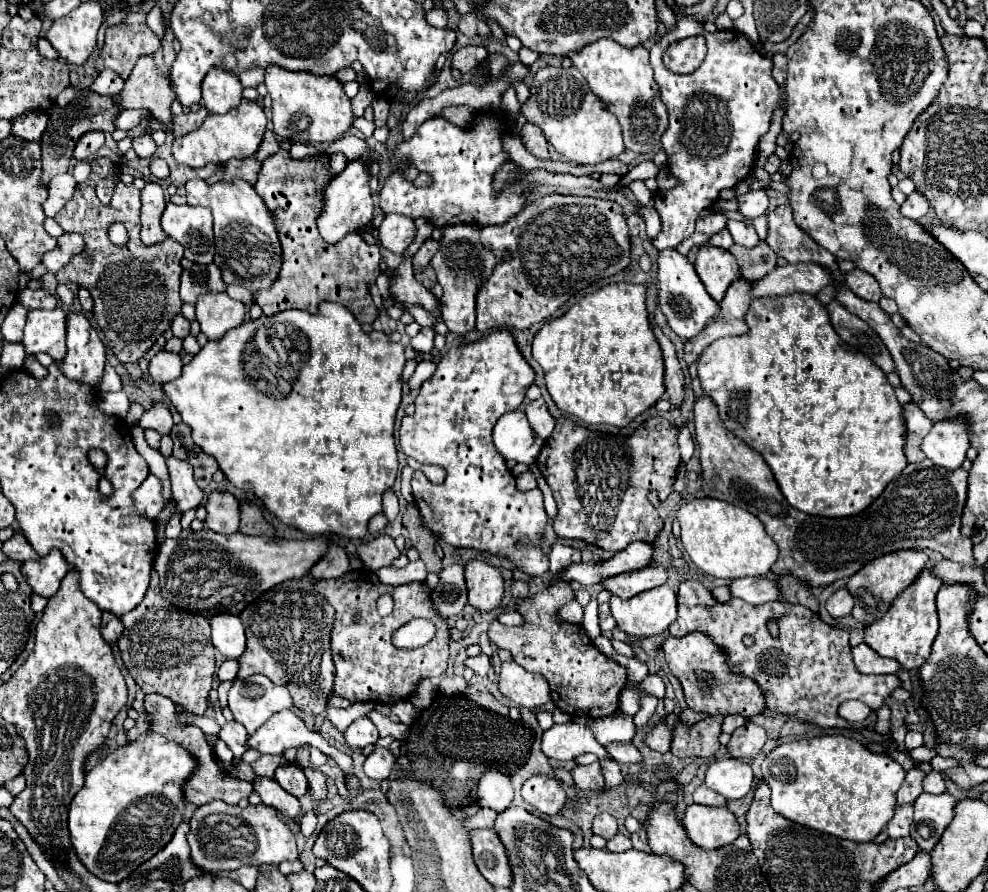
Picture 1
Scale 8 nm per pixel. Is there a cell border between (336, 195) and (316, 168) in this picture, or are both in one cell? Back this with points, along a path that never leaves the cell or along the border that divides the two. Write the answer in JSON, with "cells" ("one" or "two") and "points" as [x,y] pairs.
{"cells":"two","points":[[334,178],[329,186],[327,186],[324,195],[324,208],[317,220],[320,235],[329,244],[336,244],[347,234],[359,231]]}

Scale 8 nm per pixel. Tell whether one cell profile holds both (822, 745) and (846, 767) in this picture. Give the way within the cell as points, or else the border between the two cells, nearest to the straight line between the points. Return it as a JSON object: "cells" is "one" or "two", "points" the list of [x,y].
{"cells":"one","points":[[828,761]]}

